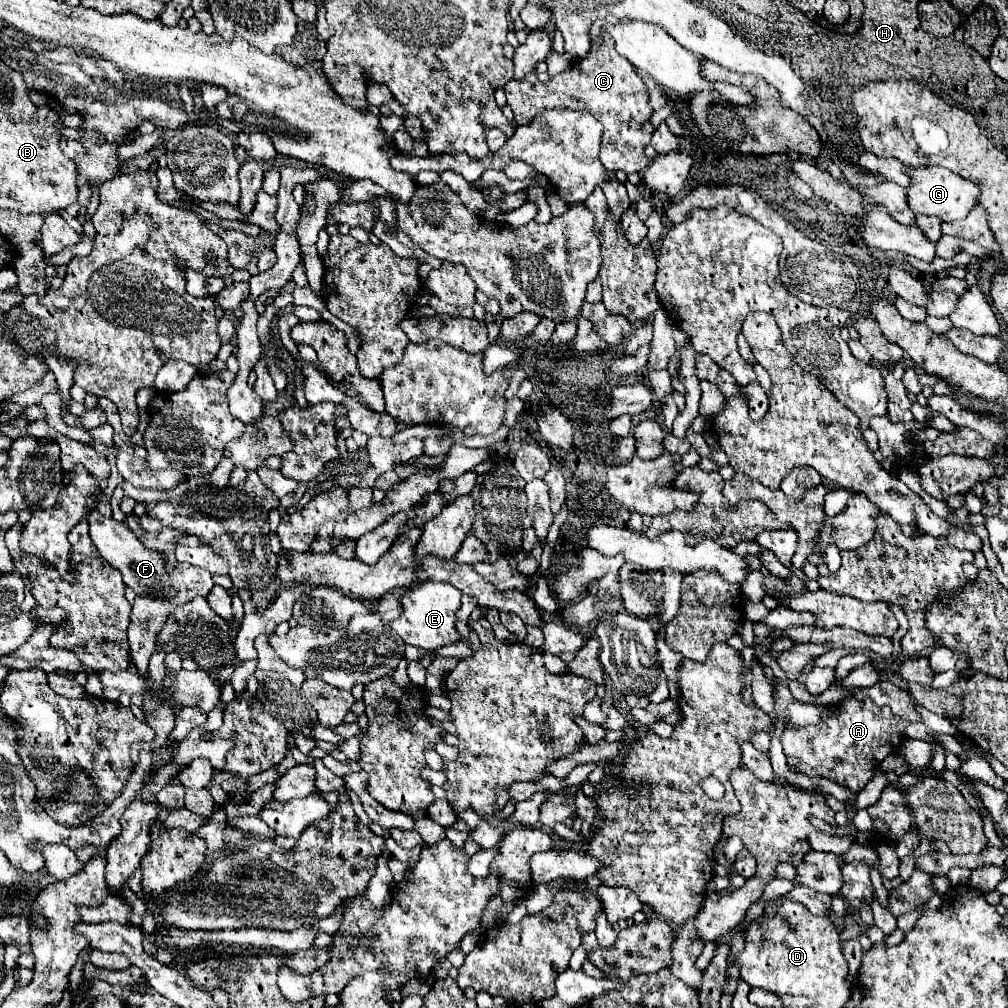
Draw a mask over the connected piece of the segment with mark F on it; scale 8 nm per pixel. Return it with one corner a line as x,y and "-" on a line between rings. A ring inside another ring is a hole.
91,509
87,521
91,541
99,549
101,557
121,571
127,587
131,587
137,595
157,595
163,597
165,601
171,601
175,597
175,589
171,587
171,575
167,571
167,555
163,551
149,549
137,535
133,535
127,529
125,523
119,523
113,517
103,517
97,509

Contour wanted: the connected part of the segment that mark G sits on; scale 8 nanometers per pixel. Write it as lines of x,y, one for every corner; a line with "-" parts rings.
923,167
923,169
909,169
911,173
911,185
907,189
909,207
913,213
921,215
935,215
947,223
967,217
967,213
979,205
979,187
975,183
961,179
961,175
955,175
953,171
947,171
943,167

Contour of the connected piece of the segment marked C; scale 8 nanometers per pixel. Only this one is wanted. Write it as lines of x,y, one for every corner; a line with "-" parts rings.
603,33
603,45
591,45
585,59
573,61
567,71
551,77
549,83
540,82
535,73
531,73
523,79
511,79
505,85
505,95
517,125
527,125
535,115
553,107
591,113
603,123
601,163
611,171
641,173
649,165
649,159
643,153
653,133
653,125
649,123
653,109
647,103
647,87
633,65
615,51
615,41
607,33

